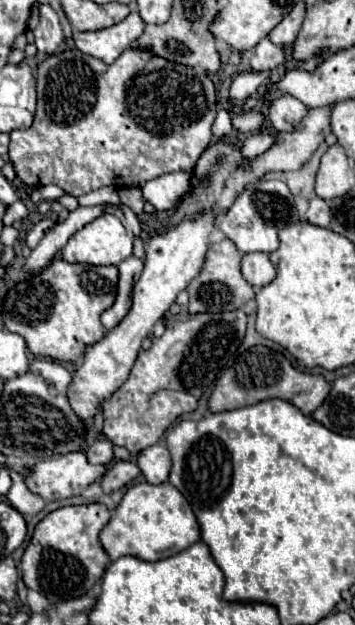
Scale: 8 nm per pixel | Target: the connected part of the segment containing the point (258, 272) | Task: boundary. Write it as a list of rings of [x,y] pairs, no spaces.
[[[247,253],[241,261],[241,273],[249,285],[255,289],[265,287],[275,277],[275,265],[267,253]]]

